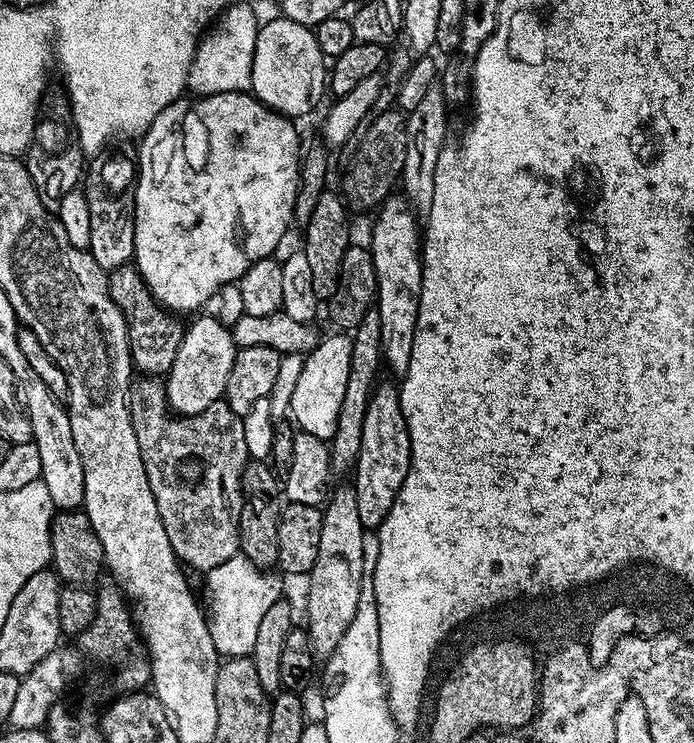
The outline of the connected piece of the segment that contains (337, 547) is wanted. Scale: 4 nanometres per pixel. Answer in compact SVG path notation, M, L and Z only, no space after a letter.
M355 487L340 488L331 493L330 499L323 505L322 534L318 537L318 559L306 577L308 583L308 624L306 631L312 642L312 655L317 661L327 661L334 654L338 642L342 642L342 634L346 634L346 626L354 622L354 614L358 610L358 594L362 594L362 558L364 557L364 534L362 518L358 518L358 502Z

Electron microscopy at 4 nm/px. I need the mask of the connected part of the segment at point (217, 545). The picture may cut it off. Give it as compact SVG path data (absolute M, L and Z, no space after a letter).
M217 402L211 404L206 410L202 410L197 416L182 416L177 415L176 421L182 426L204 426L204 428L224 428L224 444L228 448L232 448L234 452L234 474L228 476L228 488L224 488L230 498L232 498L232 512L228 514L220 514L222 516L222 524L220 526L210 526L210 532L208 534L198 534L198 538L204 538L204 536L210 536L210 540L190 540L190 542L176 542L176 536L174 536L174 550L176 556L183 562L189 569L201 568L201 570L207 570L218 566L222 562L226 562L232 556L237 555L239 544L239 516L241 508L241 480L243 478L243 470L249 464L250 457L246 450L246 434L244 433L244 421L241 417L234 414L234 410L230 410L230 406L227 402Z

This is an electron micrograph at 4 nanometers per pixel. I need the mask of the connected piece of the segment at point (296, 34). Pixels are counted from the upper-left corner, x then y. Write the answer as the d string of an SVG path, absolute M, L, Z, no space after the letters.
M277 18L259 25L254 42L251 95L275 112L289 118L312 112L326 96L326 57L319 49L316 33L293 20Z

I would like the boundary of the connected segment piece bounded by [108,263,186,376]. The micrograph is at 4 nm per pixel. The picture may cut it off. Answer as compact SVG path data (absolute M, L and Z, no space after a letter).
M123 264L108 277L108 289L111 300L120 308L127 322L129 348L133 367L146 376L164 376L171 371L178 346L184 337L185 323L175 313L165 312L152 299L152 293L146 288L135 265Z

